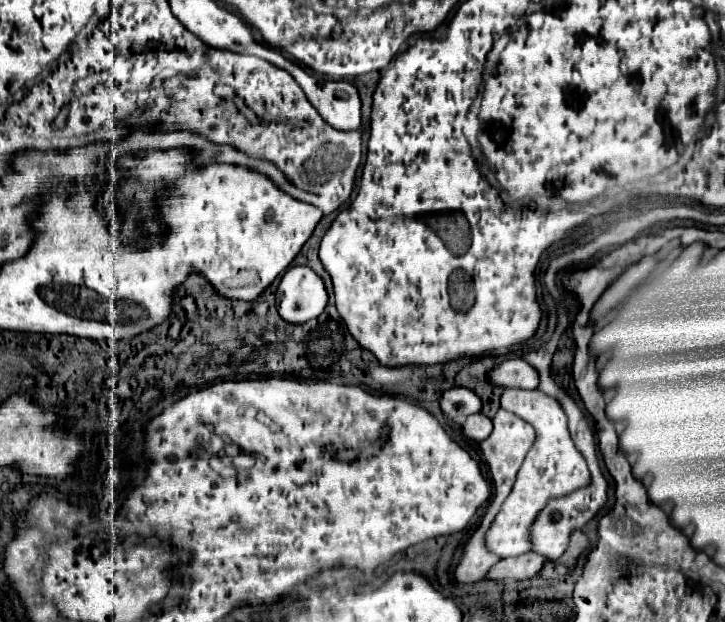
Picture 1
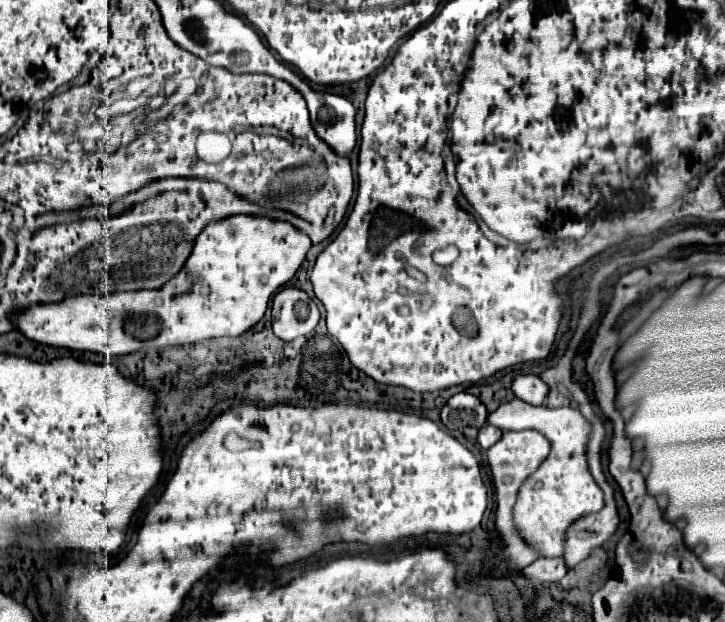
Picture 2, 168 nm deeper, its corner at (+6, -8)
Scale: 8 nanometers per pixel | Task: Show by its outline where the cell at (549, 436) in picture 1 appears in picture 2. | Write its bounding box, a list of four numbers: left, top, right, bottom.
[489,399,603,557]

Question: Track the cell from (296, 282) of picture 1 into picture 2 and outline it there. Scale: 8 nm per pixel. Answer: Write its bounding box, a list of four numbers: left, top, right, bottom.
[273,287,319,341]

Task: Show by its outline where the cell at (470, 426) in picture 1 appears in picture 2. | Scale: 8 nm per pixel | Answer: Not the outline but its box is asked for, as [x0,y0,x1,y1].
[477,425,503,449]

